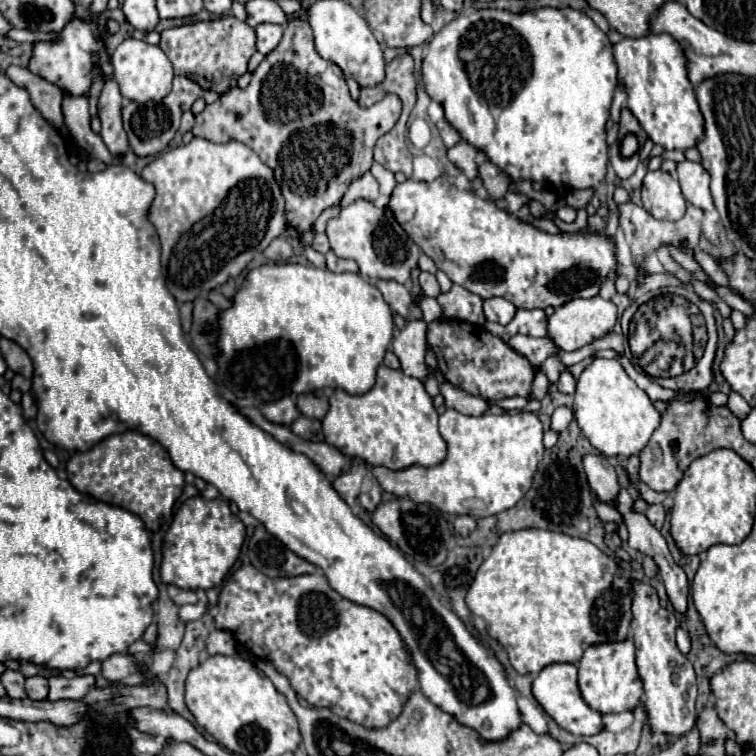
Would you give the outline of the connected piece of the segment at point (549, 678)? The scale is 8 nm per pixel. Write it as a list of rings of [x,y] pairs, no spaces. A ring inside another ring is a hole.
[[[552,663],[544,667],[532,683],[532,695],[544,711],[566,731],[574,735],[596,735],[602,731],[602,715],[588,707],[578,687],[578,667],[574,663]]]

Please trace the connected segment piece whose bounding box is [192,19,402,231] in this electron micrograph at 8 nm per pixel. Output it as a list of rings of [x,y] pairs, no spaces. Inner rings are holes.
[[[292,19],[284,37],[274,51],[270,51],[258,69],[252,73],[252,81],[242,89],[234,87],[228,93],[220,95],[218,101],[206,105],[206,109],[196,115],[194,137],[208,139],[212,143],[228,143],[240,141],[250,147],[258,157],[274,171],[274,179],[280,185],[284,203],[286,203],[286,219],[298,231],[312,229],[318,215],[336,205],[350,183],[364,175],[372,167],[372,149],[378,137],[388,133],[402,111],[402,103],[398,97],[384,97],[372,107],[360,107],[348,93],[348,85],[340,67],[330,61],[324,61],[314,49],[314,35],[308,21]]]

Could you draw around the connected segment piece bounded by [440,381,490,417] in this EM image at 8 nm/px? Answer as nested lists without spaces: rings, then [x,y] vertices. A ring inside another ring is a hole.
[[[448,381],[440,383],[440,395],[444,397],[444,405],[448,409],[456,409],[462,415],[472,415],[472,417],[480,417],[488,411],[490,403],[484,397],[472,395]]]

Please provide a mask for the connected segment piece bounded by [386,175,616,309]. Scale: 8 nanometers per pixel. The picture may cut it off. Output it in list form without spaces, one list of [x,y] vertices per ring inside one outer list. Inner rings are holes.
[[[446,175],[434,179],[432,183],[422,183],[406,179],[398,183],[386,205],[400,227],[408,237],[424,249],[424,253],[444,271],[452,283],[462,285],[464,289],[488,297],[504,297],[514,303],[518,309],[546,309],[560,307],[572,297],[594,297],[598,295],[600,277],[606,277],[610,271],[616,271],[616,249],[614,243],[598,233],[580,231],[580,233],[562,233],[550,235],[542,229],[532,227],[530,223],[518,221],[514,215],[508,215],[504,209],[496,207],[490,199],[480,199],[474,191],[458,191]]]

